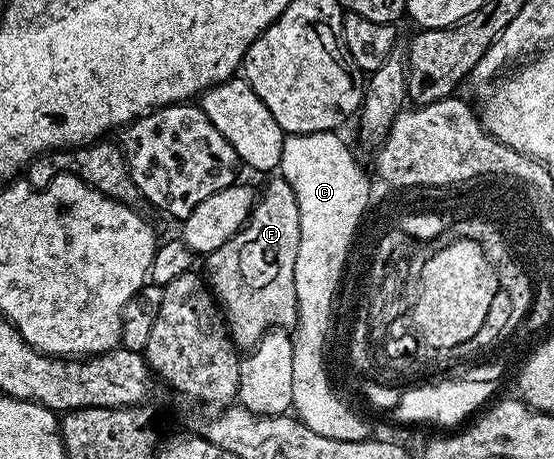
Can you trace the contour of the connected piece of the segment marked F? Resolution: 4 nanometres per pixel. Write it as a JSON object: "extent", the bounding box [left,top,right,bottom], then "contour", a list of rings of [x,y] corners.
{"extent":[204,177,299,348],"contour":[[[270,177],[265,191],[259,197],[241,230],[235,232],[225,244],[215,248],[204,259],[204,277],[217,299],[218,307],[229,327],[229,336],[238,348],[252,348],[268,330],[293,328],[297,324],[297,297],[295,296],[295,256],[299,256],[299,204],[288,180]]]}

